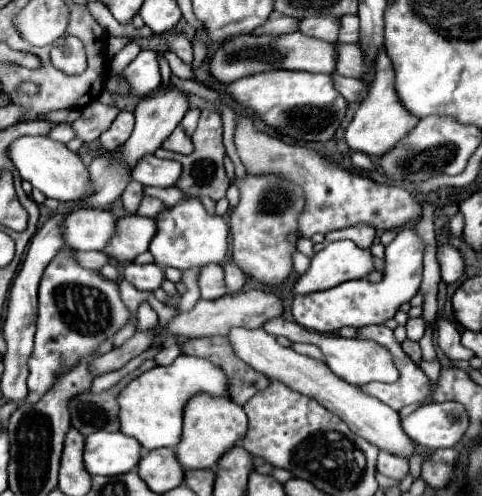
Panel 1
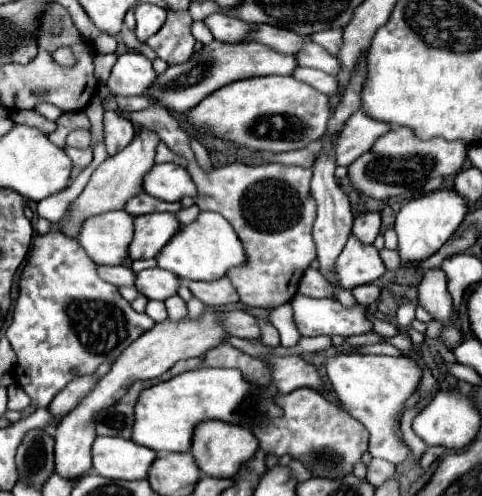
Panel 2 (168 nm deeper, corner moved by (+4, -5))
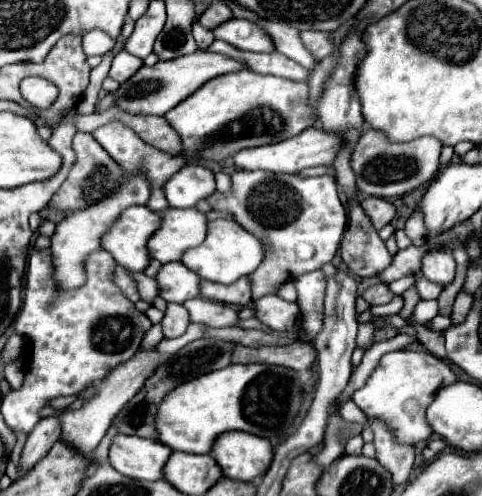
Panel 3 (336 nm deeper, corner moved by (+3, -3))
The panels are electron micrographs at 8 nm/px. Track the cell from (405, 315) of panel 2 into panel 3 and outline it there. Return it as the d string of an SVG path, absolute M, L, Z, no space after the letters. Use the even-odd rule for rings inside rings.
M418 278L418 280L416 280L416 290L418 290L418 296L420 296L422 300L436 300L438 294L442 292L440 286L428 282L426 278Z

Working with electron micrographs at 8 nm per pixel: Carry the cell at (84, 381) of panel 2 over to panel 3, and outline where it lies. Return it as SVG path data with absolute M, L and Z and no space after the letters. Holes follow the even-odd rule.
M48 416L48 418L42 418L36 426L34 426L34 432L30 432L28 440L26 440L26 446L22 450L22 472L28 472L40 458L44 458L50 448L56 444L60 436L60 420L58 416Z

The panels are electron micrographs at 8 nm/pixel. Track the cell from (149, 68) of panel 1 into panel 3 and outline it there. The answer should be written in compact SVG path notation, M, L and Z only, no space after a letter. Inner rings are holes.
M120 50L116 52L114 60L112 60L112 68L110 68L110 78L116 80L118 84L124 84L126 80L130 80L130 76L134 76L138 72L138 68L142 68L144 62L134 56L134 54L128 54L126 50Z

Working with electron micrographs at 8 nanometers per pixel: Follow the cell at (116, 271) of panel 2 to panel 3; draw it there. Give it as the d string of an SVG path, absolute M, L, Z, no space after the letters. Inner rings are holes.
M132 272L132 276L134 276L134 282L138 284L138 292L140 292L142 300L146 300L146 302L152 304L154 296L158 296L158 284L156 284L156 280L148 278L144 272Z

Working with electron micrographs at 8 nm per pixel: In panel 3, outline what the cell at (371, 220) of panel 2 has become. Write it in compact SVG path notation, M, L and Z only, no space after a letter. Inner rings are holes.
M368 196L366 200L362 200L362 208L376 230L382 230L394 218L394 206L384 198Z

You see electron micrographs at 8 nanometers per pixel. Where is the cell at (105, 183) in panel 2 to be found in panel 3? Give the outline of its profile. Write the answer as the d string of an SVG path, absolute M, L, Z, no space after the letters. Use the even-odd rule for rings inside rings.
M126 172L126 188L122 192L114 192L114 196L106 196L106 200L100 200L98 204L92 204L90 208L82 208L82 212L68 212L66 218L56 226L56 232L52 234L52 254L54 254L54 278L62 288L78 288L84 284L84 260L92 250L100 248L100 236L112 226L112 222L120 216L120 212L134 204L146 204L150 196L150 180L142 176L142 172L128 174Z

